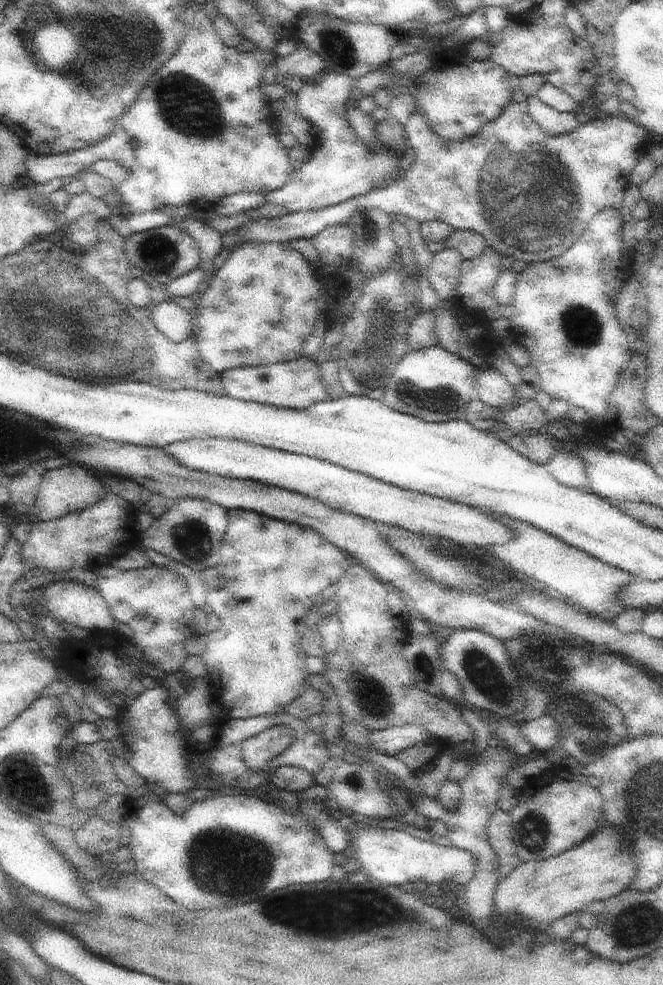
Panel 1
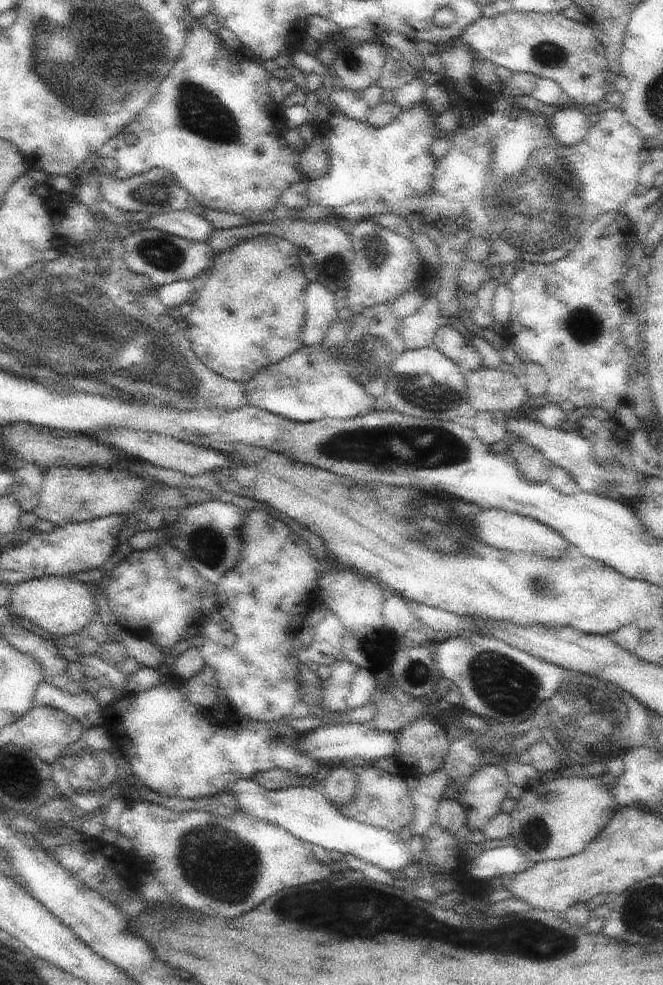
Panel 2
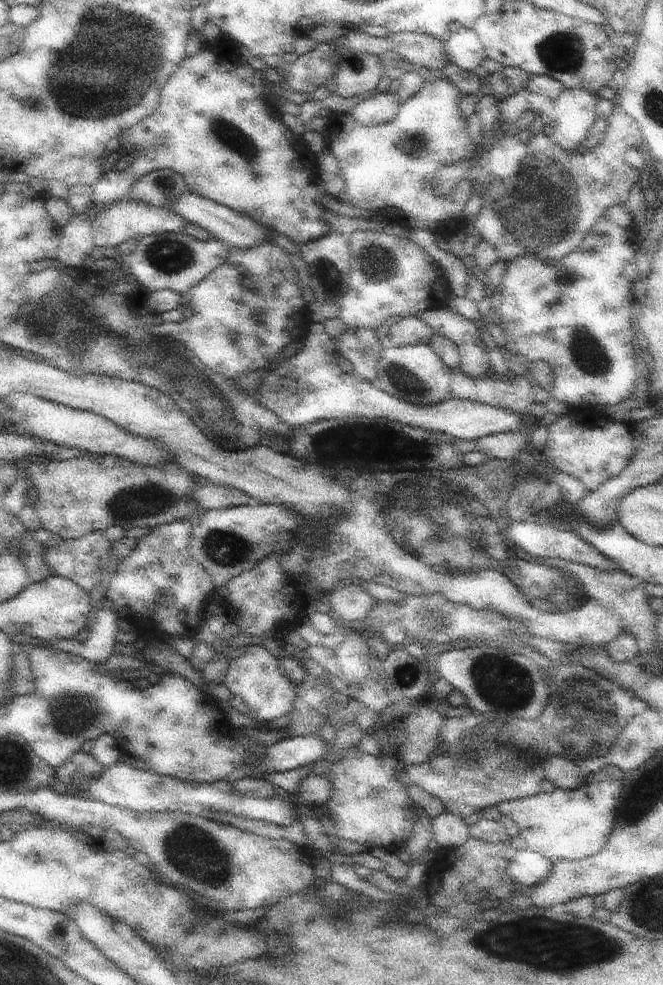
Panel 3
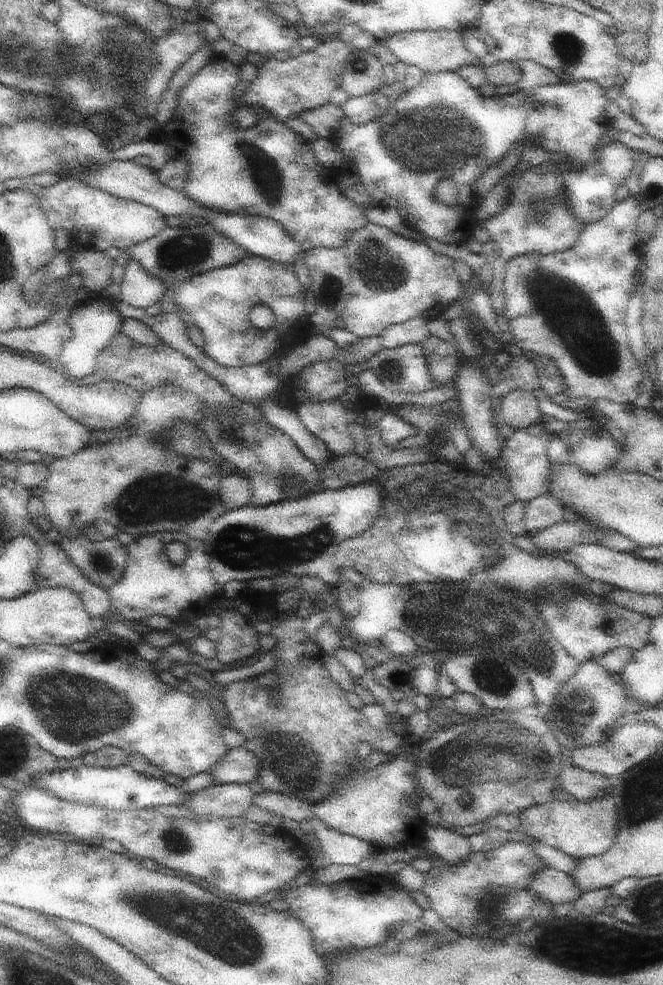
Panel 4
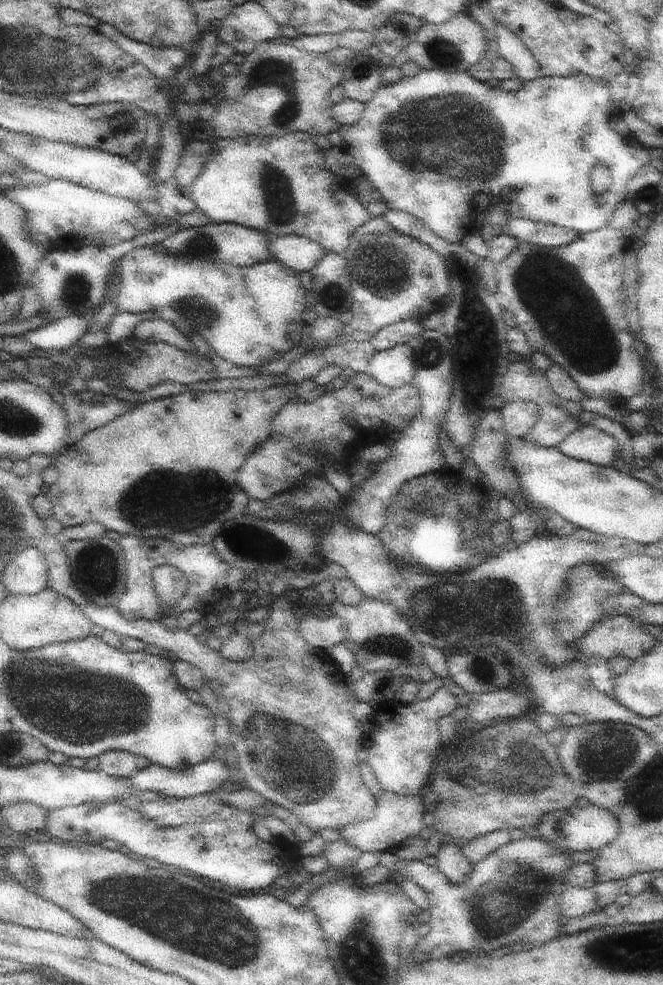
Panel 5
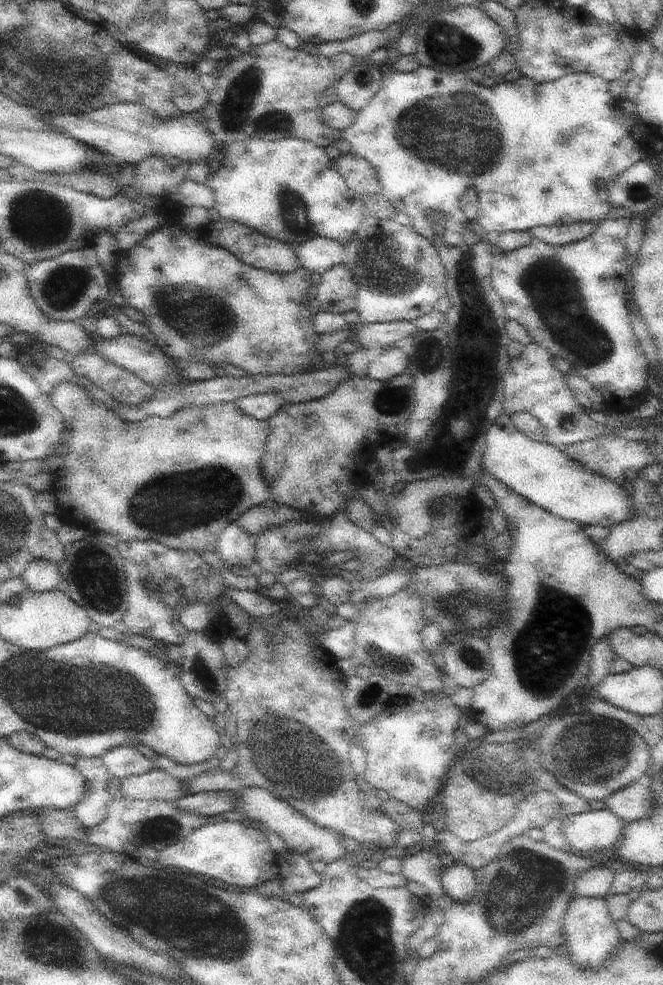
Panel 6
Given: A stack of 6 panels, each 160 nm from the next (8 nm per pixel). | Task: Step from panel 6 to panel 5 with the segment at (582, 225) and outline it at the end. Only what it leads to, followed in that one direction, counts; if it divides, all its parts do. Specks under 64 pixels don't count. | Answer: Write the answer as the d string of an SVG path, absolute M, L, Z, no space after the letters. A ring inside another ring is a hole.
M510 219L505 232L519 242L529 242L541 247L556 248L572 244L579 233L568 227L548 223L537 223L530 219Z

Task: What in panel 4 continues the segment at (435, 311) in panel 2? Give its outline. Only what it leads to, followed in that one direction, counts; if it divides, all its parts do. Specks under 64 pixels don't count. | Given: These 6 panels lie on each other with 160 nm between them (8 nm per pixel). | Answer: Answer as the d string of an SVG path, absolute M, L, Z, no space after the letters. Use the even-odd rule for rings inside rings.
M416 317L389 326L380 338L384 349L395 349L410 343L420 344L429 334L428 321L425 318Z

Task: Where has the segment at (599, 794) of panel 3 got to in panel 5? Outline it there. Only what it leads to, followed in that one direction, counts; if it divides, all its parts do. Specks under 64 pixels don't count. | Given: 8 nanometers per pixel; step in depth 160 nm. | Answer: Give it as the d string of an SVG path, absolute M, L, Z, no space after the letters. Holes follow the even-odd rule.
M592 804L582 808L574 805L568 810L560 809L545 814L541 817L535 832L565 852L588 852L588 850L600 852L618 838L620 825L618 817L609 810Z

